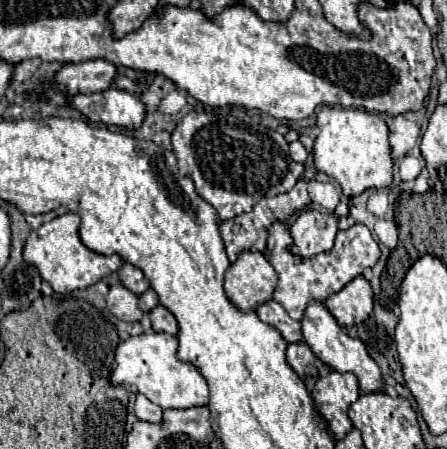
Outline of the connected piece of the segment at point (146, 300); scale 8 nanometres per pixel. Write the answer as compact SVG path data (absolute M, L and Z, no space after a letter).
M149 288L145 294L141 294L141 296L139 296L139 310L141 310L141 312L145 312L145 314L147 314L147 312L151 312L157 304L159 304L157 294L155 294L151 288Z

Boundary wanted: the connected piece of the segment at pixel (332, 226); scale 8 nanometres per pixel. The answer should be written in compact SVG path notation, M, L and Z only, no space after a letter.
M301 210L297 220L291 224L293 236L293 252L311 258L319 252L327 252L333 248L333 240L337 234L337 214L325 214L319 210Z

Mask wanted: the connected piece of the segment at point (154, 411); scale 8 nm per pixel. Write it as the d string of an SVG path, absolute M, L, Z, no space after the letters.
M137 394L137 400L135 400L135 414L137 414L139 420L153 422L153 424L157 424L157 422L163 420L163 410L161 410L157 404L149 402L143 394Z

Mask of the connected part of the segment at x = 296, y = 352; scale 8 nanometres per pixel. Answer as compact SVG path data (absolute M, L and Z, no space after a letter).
M305 342L287 346L287 364L303 380L309 376L319 376L319 372L325 368L325 364L311 352L311 348Z

